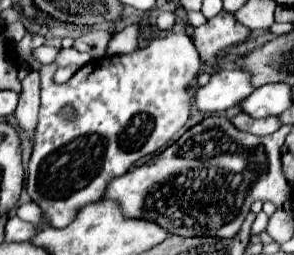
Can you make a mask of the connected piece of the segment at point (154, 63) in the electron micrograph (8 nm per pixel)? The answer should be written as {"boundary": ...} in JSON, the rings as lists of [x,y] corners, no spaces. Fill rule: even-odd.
{"boundary":[[[179,31],[131,55],[93,59],[61,85],[53,81],[55,71],[55,63],[39,71],[41,111],[27,193],[55,227],[63,227],[83,205],[99,201],[113,177],[129,171],[137,159],[157,153],[185,125],[191,109],[187,87],[199,75],[201,59],[191,35]],[[65,105],[73,107],[73,119],[63,119]]]}

